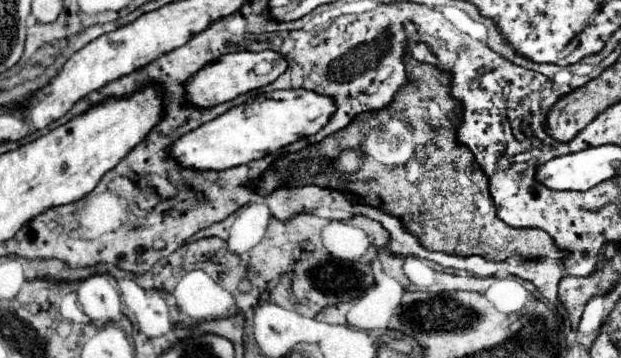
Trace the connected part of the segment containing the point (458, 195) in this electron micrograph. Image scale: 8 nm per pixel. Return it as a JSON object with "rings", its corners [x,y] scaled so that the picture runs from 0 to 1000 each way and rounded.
{"rings":[[[657,148],[651,154],[651,182],[654,182],[657,232],[638,254],[631,288],[612,310],[596,310],[570,327],[567,344],[554,355],[554,388],[557,388],[557,416],[576,411],[580,394],[586,394],[586,372],[593,372],[593,349],[612,349],[612,338],[625,338],[625,327],[638,327],[638,338],[651,338],[651,349],[663,360],[663,394],[670,394],[670,450],[663,450],[663,461],[670,461],[670,472],[657,461],[657,472],[618,472],[618,483],[612,483],[612,472],[576,472],[567,489],[548,483],[548,506],[538,506],[538,522],[528,517],[525,528],[567,539],[576,550],[580,567],[612,578],[625,601],[647,612],[651,640],[663,651],[689,701],[712,701],[712,707],[741,712],[741,718],[773,712],[786,729],[812,729],[831,712],[847,723],[899,723],[902,707],[895,707],[895,684],[889,684],[889,662],[882,662],[876,645],[824,640],[821,628],[812,628],[812,617],[799,606],[799,578],[792,573],[792,550],[786,539],[786,494],[779,494],[776,472],[763,455],[757,416],[738,405],[734,394],[734,349],[741,344],[744,304],[741,304],[741,288],[731,282],[721,260],[725,209],[709,198],[699,182],[673,176]]]}

